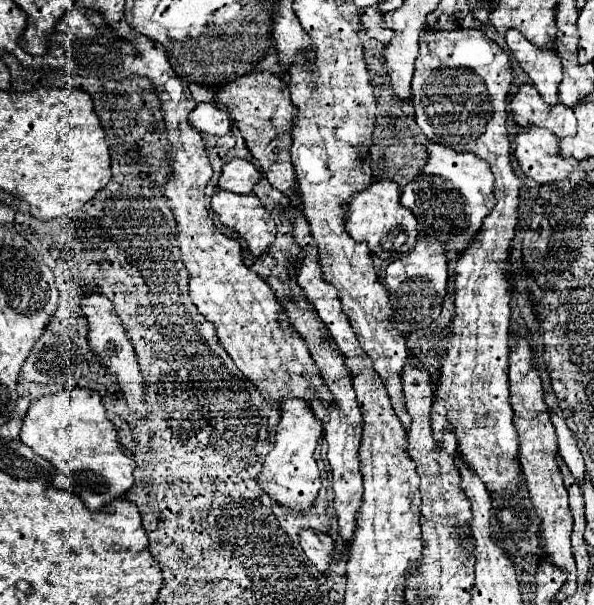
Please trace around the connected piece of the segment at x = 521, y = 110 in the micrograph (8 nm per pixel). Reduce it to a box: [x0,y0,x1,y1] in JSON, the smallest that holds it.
[509,84,577,138]

